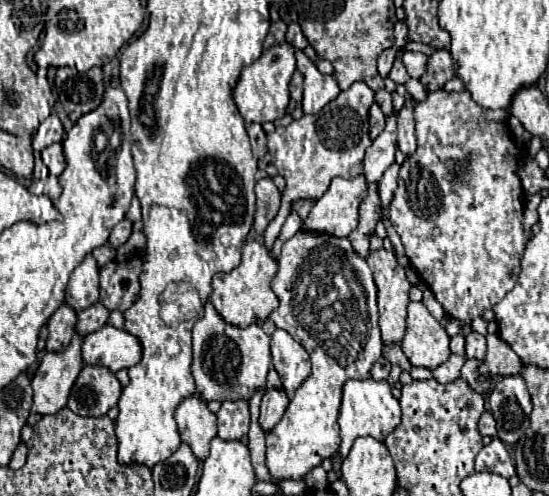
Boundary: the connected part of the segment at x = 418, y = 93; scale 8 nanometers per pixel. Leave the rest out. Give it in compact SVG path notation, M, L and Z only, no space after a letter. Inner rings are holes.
M411 78L407 84L407 92L415 98L415 100L419 100L419 102L423 102L423 100L427 100L427 90L421 86L421 82L419 80L415 80L415 78Z

